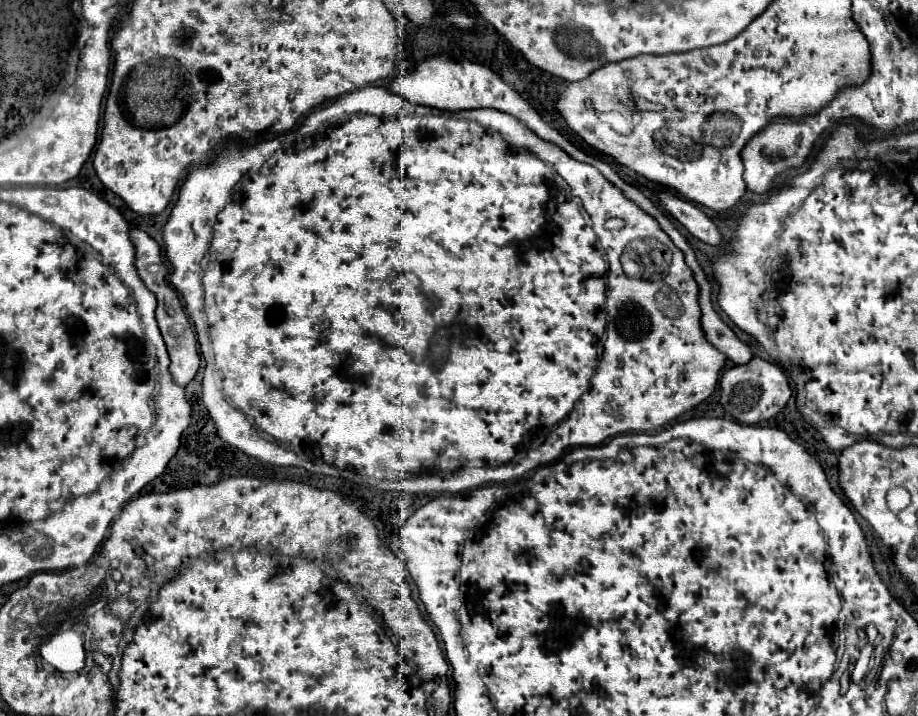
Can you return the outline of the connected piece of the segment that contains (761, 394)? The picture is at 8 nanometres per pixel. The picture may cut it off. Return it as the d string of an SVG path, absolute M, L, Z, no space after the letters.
M754 357L746 365L736 365L736 367L726 369L722 375L722 381L720 381L720 391L722 391L720 401L722 401L724 409L734 419L738 419L740 423L748 423L748 425L768 421L776 413L780 413L792 395L792 389L788 385L788 379L786 379L782 367L772 361L758 359L758 357Z

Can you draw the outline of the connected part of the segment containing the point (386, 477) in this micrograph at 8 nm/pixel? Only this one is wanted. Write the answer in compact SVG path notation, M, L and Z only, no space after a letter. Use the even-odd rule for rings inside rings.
M370 85L370 87L364 87L364 89L356 89L356 91L352 91L352 93L344 95L344 97L340 97L338 101L334 101L334 103L331 103L328 107L309 114L298 129L286 133L284 143L282 143L282 139L280 139L279 142L279 138L256 141L250 145L246 143L236 143L236 141L225 143L220 149L221 151L218 152L212 160L212 163L202 165L202 167L198 167L198 169L192 169L190 175L188 175L188 179L182 183L180 195L178 195L178 203L176 203L176 207L172 209L172 215L170 215L170 219L168 219L166 227L164 227L164 245L166 245L166 255L168 255L168 259L170 259L170 263L172 263L172 269L174 269L172 275L170 275L170 283L172 283L172 285L176 287L176 291L184 297L186 309L188 309L188 313L190 313L190 317L192 317L192 321L194 321L196 333L198 333L200 351L202 351L202 355L204 355L204 359L206 359L204 381L202 381L202 385L204 385L202 401L204 401L204 405L206 405L210 417L214 419L216 429L218 429L218 435L220 435L222 441L226 441L228 445L232 445L232 447L244 451L244 453L250 455L250 457L256 457L256 459L260 459L260 461L264 461L264 463L278 465L278 467L296 465L296 467L304 467L306 471L328 473L328 467L322 465L322 463L328 463L328 465L338 467L338 469L352 470L352 472L354 471L360 474L360 485L367 484L381 491L397 491L417 495L430 493L466 493L466 491L478 489L478 487L482 487L482 485L518 480L524 473L528 473L528 471L532 471L532 469L536 469L536 467L550 465L550 463L558 461L558 459L562 457L562 451L566 451L566 449L570 449L570 447L580 447L580 445L596 447L596 445L604 443L606 439L612 439L612 437L618 435L618 433L654 433L654 431L658 431L658 429L662 429L662 427L666 427L676 421L682 413L686 413L686 411L694 409L696 405L700 405L704 399L710 397L710 393L716 391L718 375L722 375L722 371L724 371L728 359L726 359L718 349L714 349L714 345L710 345L710 341L704 337L704 331L702 331L702 325L700 325L700 303L698 303L698 293L700 293L700 289L698 289L698 285L696 285L696 279L692 277L692 269L688 269L688 265L686 265L686 261L684 261L684 253L680 253L680 249L676 249L676 247L672 245L672 239L660 229L660 225L656 225L656 221L652 221L652 217L648 217L638 205L632 205L632 203L624 197L624 193L620 193L620 189L616 189L616 185L612 185L608 179L604 179L602 173L596 171L592 165L574 161L574 159L572 159L570 155L566 155L564 151L556 153L556 161L560 161L560 165L550 165L550 163L546 163L546 161L542 161L542 159L538 159L538 157L532 157L532 153L526 151L526 149L512 149L512 145L508 145L500 133L490 131L490 129L484 129L482 125L476 125L476 121L480 121L480 113L476 113L478 109L462 111L462 113L450 113L452 117L448 117L448 115L430 115L430 113L428 113L428 117L394 117L398 115L400 111L404 111L404 115L406 115L406 113L416 113L416 111L420 111L420 107L414 105L414 103L408 103L404 97L400 97L398 93L394 93L394 91L390 91L390 89L384 89L384 87L374 87L374 85ZM584 209L586 209L586 213L588 213L590 219L592 219L592 227L590 227L588 221L582 217ZM596 235L598 235L600 245L604 247L606 257L608 257L607 273L606 261L604 261L604 257L602 257L602 249L600 249L600 245L598 245L598 241L596 241ZM646 237L654 237L654 239L662 241L662 243L670 249L670 253L672 253L672 263L670 263L668 275L664 275L662 281L630 279L630 277L624 275L624 271L622 271L622 267L620 267L620 255L622 255L624 247L626 247L632 239L646 239ZM208 247L210 247L210 261L208 261L206 269L202 269L202 259L204 259L204 255L208 253ZM546 285L558 289L558 301L554 299L556 295L546 293ZM627 301L631 301L640 307L640 309L644 309L644 313L648 313L648 319L650 319L650 323L652 323L650 333L644 333L644 338L641 340L624 340L614 327L614 323L612 323ZM606 312L609 317L606 330L607 338L603 345L604 350L602 357L600 357L600 365L598 365L598 341L600 341L602 333L604 333L604 325L606 325L604 313ZM212 357L216 359L216 367L220 369L220 373L222 373L222 377L224 377L224 391L226 391L226 395L232 399L232 403L234 403L238 409L234 409L234 407L224 399L224 391L216 385L216 379L214 379L214 361L212 361ZM242 411L244 411L264 433L268 433L270 437L274 437L278 443L286 445L288 449L284 449L284 447L278 445L276 441L266 441L264 437L260 437L260 433L258 433L258 429L254 427L254 423L250 423L248 417L246 417ZM560 421L562 421L562 425L556 427L556 429L548 435L548 439L546 439L538 449L530 449L522 459L510 461L510 459L514 457L514 453L516 453L518 443L522 441L522 437L524 437L530 429L542 427L542 425L554 427L554 425L560 423ZM296 453L298 453L298 455L302 455L302 453L304 453L304 455L306 455L306 453L312 453L312 455L314 455L316 459L320 459L322 463L302 461Z

